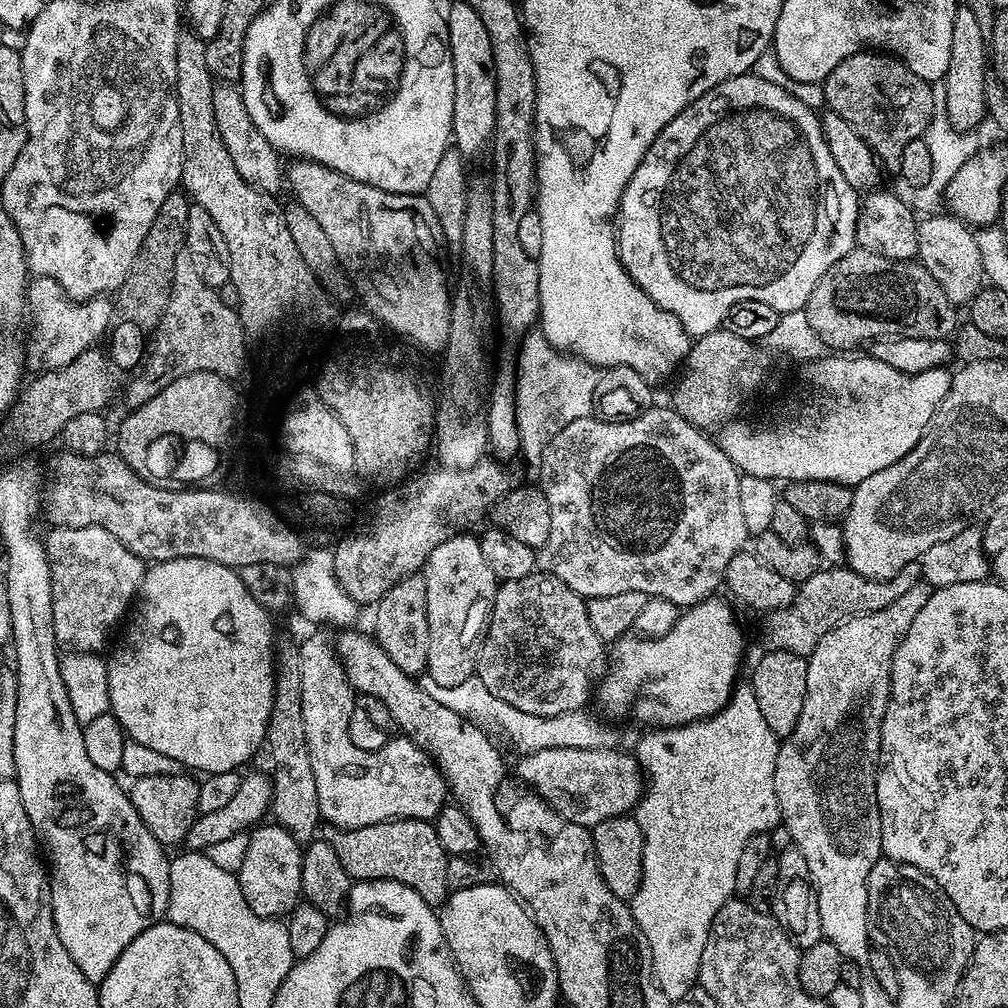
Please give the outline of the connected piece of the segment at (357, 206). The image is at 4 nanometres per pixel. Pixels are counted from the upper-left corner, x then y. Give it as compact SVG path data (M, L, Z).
M293 159L286 168L286 184L294 195L295 203L306 206L306 210L310 210L310 215L316 219L322 226L322 230L328 237L330 243L334 246L334 254L338 254L338 258L342 262L342 266L348 271L348 277L351 278L355 291L358 296L364 299L364 304L369 308L367 311L373 317L377 316L390 331L396 336L401 336L404 340L409 340L412 344L417 344L420 348L425 348L428 352L439 353L448 346L448 335L450 334L450 310L452 309L452 293L450 291L450 280L448 284L448 272L444 269L444 260L440 255L445 255L446 248L444 243L444 235L442 234L442 226L438 224L438 214L434 214L433 207L430 206L427 195L417 194L394 194L386 190L378 190L378 186L370 186L366 182L358 182L354 178L346 178L346 174L342 174L338 170L334 170L325 164L319 164L313 160Z

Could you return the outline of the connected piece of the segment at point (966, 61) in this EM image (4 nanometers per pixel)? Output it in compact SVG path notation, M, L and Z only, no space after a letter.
M957 7L954 14L954 35L950 38L950 66L946 70L944 79L944 99L942 101L942 111L948 115L948 121L959 132L971 133L972 128L976 128L980 124L980 119L986 116L986 93L990 87L990 44L986 39L985 25L978 22L978 18L974 18L974 13L966 7Z

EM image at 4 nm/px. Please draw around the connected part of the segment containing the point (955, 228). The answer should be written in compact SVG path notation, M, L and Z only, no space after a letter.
M951 214L943 215L928 216L925 220L923 217L919 221L918 263L926 270L930 270L930 274L934 274L934 282L938 282L938 286L942 286L942 290L946 290L946 298L950 298L952 304L964 306L971 302L986 284L984 267L982 266L982 250L978 250L976 232L969 225L959 220L957 216Z

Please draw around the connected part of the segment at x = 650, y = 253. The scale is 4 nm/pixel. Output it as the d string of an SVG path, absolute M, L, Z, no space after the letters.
M755 74L732 76L682 109L660 131L658 138L654 138L650 150L646 150L638 170L634 170L620 199L616 248L620 251L620 261L630 278L634 278L634 282L658 307L674 314L674 318L682 322L689 336L699 338L721 327L734 305L742 302L766 302L766 306L774 306L774 310L782 314L799 313L807 304L814 286L818 286L822 274L826 274L826 270L830 270L834 262L857 247L856 223L860 201L857 189L846 182L842 170L838 170L838 162L834 162L834 154L830 154L830 146L826 144L817 109L806 107L787 88L774 86L774 82L766 82L766 78L758 78Z

